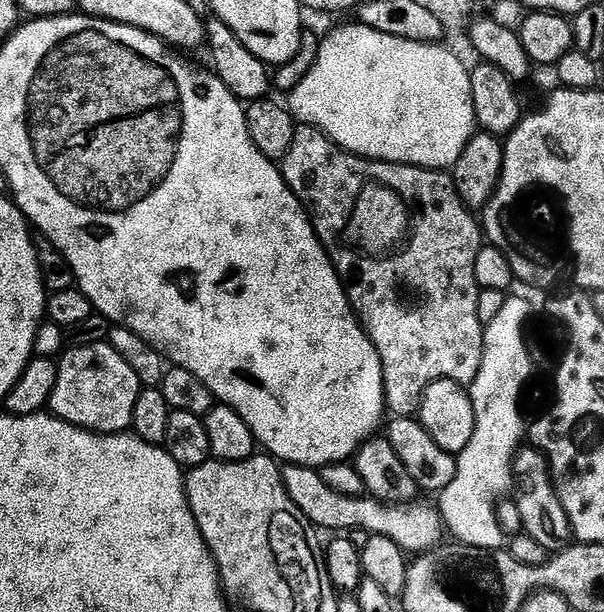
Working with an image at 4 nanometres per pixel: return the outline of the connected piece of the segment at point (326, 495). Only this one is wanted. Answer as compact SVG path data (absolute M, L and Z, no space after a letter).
M285 465L281 469L281 476L287 493L290 494L291 501L306 514L308 520L313 524L313 527L317 529L362 530L364 534L367 535L388 537L408 554L423 554L429 552L443 541L440 540L443 536L446 536L444 519L440 516L439 507L420 504L421 502L413 502L411 504L385 504L375 497L352 497L338 494L337 491L331 490L330 486L326 485L326 482L322 480L317 469L302 467L300 465Z

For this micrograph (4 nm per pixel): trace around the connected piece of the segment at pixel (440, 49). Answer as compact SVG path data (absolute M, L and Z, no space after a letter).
M351 22L345 28L336 28L327 37L321 39L318 58L314 66L310 66L310 74L298 82L298 86L287 97L286 107L301 125L318 128L331 138L337 146L345 152L351 152L357 156L363 156L370 160L386 164L413 164L415 168L435 168L437 170L451 169L458 162L462 150L470 142L470 138L476 135L478 125L474 114L474 98L470 90L470 78L472 73L469 65L464 65L450 49L444 48L443 43L427 44L426 42L410 42L406 38L394 38L390 34L378 34L378 30L370 30L365 24Z

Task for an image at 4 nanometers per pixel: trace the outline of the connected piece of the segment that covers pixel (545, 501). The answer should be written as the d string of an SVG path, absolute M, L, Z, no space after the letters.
M521 447L516 453L516 459L512 462L512 474L515 480L514 493L516 492L514 501L521 515L523 531L530 538L534 538L534 542L540 543L548 553L563 552L569 544L573 543L574 537L570 518L552 484L547 456L534 447Z

